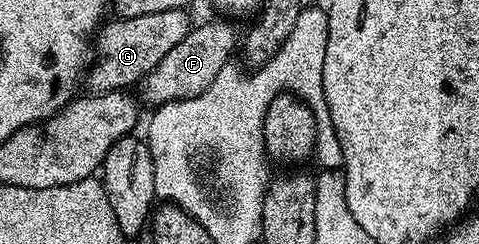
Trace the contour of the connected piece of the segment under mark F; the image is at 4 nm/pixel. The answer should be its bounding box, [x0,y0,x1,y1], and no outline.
[141,18,238,106]

